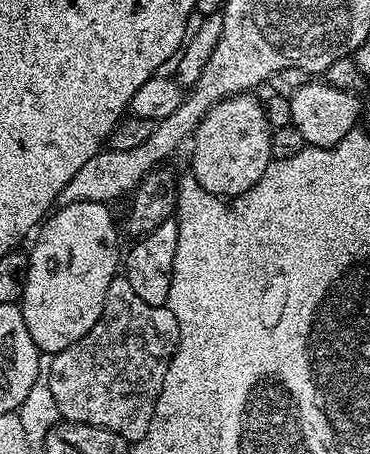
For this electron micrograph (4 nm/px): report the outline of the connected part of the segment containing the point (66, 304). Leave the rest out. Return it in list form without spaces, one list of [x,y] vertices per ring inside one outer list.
[[[89,201],[60,205],[39,226],[35,234],[36,242],[28,253],[28,278],[24,296],[20,298],[18,304],[26,319],[26,331],[30,331],[30,339],[34,339],[36,348],[41,354],[55,355],[66,347],[78,343],[78,339],[86,336],[90,327],[98,323],[98,315],[102,315],[106,291],[110,291],[110,283],[118,275],[122,265],[122,249],[120,253],[120,237],[116,234],[116,221],[108,209],[111,208],[105,203]]]

